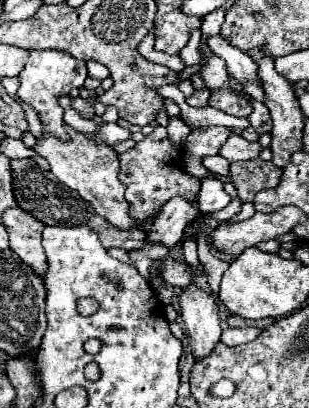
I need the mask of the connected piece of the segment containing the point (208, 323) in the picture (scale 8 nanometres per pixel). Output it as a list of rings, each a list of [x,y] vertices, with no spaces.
[[[187,285],[177,299],[191,351],[199,361],[199,357],[207,357],[221,339],[219,309],[213,297],[197,285]]]

